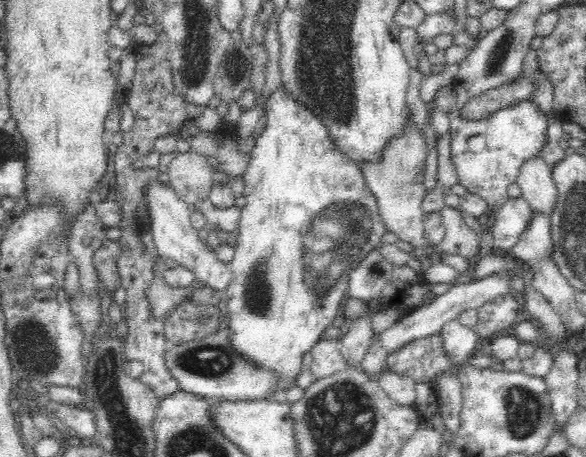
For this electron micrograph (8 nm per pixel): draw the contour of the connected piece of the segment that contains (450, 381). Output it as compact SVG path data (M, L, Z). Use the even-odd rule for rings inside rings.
M452 373L443 374L438 381L432 382L434 390L438 391L440 398L440 415L444 426L454 434L460 423L460 411L462 411L462 389L460 381Z

